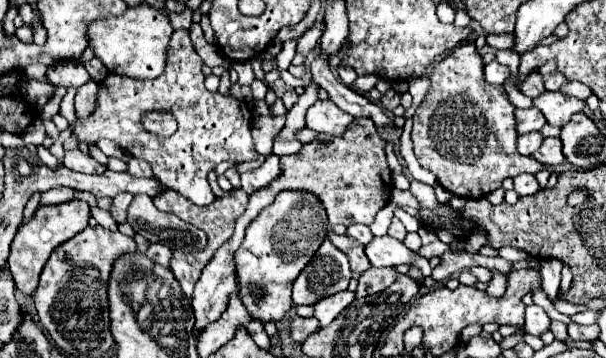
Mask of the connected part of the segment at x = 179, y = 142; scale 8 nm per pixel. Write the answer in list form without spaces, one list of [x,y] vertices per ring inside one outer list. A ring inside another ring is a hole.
[[[178,29],[172,35],[168,47],[166,71],[152,81],[136,81],[128,77],[108,75],[100,83],[98,107],[92,117],[76,121],[72,125],[74,135],[80,141],[96,143],[106,137],[120,145],[132,157],[150,163],[154,177],[160,179],[168,189],[174,189],[188,197],[196,205],[210,205],[216,197],[208,183],[208,173],[222,161],[254,161],[258,157],[250,135],[252,111],[246,101],[218,91],[208,91],[204,85],[204,61],[196,53],[188,29]],[[152,111],[168,111],[178,121],[178,129],[170,137],[154,137],[146,133],[142,117]]]

